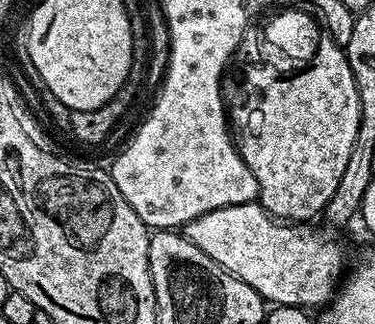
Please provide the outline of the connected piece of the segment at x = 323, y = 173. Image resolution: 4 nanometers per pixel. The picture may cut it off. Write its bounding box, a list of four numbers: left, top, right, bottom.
[231,41,359,223]

